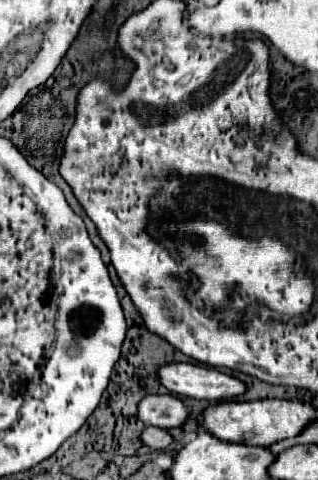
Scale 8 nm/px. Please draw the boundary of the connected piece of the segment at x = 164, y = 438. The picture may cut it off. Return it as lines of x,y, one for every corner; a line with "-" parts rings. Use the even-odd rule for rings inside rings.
146,427
144,433
142,433
142,441
144,445
148,445
150,449
166,449
168,445
174,443
172,435
166,431
166,429
158,429
158,427

